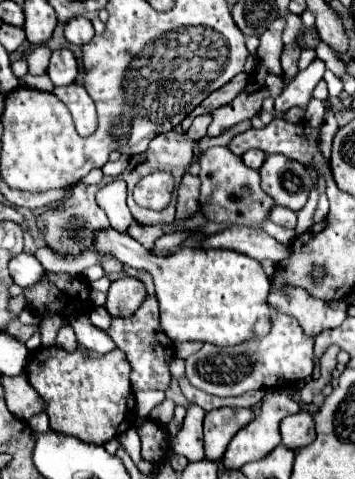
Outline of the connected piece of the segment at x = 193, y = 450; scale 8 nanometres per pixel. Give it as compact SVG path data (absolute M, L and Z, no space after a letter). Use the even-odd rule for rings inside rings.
M192 405L186 413L182 431L170 445L174 453L185 456L189 462L204 459L203 419L204 409Z

